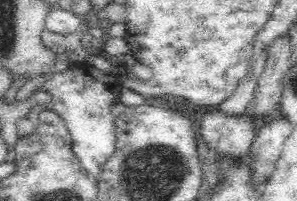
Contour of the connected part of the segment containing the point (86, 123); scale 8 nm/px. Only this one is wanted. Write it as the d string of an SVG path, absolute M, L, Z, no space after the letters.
M88 62L71 65L67 70L43 78L33 96L45 95L45 102L33 103L32 109L53 112L65 124L72 139L72 152L89 174L97 177L101 166L109 160L115 150L112 107L116 104L111 92L113 83L119 80L111 74L96 69Z

